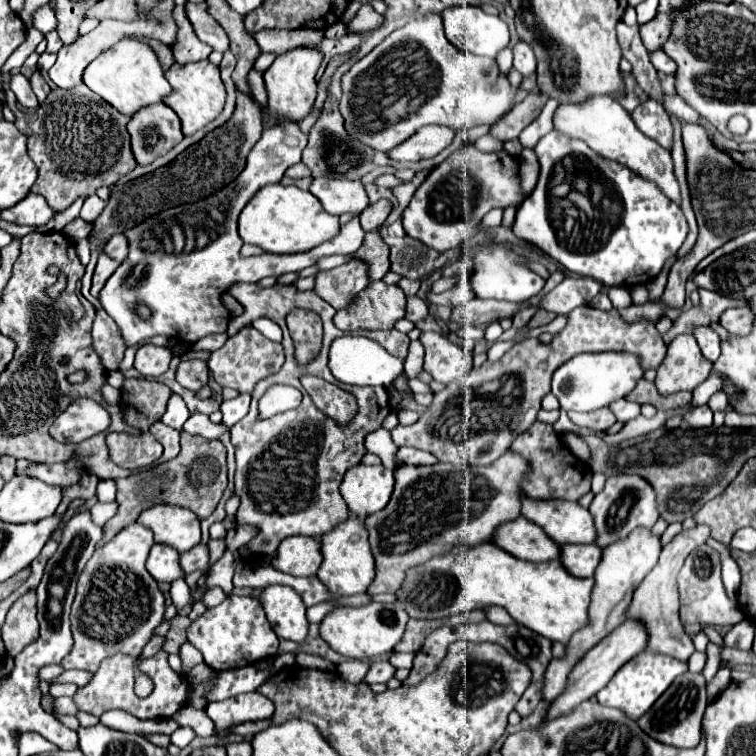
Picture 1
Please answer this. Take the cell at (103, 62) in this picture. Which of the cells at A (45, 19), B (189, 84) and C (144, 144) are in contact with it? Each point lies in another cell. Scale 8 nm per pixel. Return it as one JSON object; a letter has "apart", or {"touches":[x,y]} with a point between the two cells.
{"A":"apart","B":{"touches":[169,83]},"C":{"touches":[145,106]}}

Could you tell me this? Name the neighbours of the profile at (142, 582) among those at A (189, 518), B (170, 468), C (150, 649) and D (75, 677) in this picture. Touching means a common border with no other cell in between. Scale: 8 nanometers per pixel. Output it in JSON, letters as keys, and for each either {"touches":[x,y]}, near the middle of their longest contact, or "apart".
{"A":{"touches":[148,528]},"B":{"touches":[118,532]},"C":{"touches":[145,644]},"D":{"touches":[79,669]}}

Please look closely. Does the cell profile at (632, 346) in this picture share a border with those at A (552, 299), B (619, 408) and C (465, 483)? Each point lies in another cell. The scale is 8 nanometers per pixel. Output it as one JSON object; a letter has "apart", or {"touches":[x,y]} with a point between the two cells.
{"A":{"touches":[578,306]},"B":"apart","C":{"touches":[491,462]}}

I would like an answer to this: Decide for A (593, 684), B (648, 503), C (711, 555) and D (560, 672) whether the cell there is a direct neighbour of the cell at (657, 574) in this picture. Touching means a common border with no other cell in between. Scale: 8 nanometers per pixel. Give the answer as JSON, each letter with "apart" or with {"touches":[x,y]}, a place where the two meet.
{"A":{"touches":[645,629]},"B":"apart","C":{"touches":[677,582]},"D":{"touches":[640,583]}}

